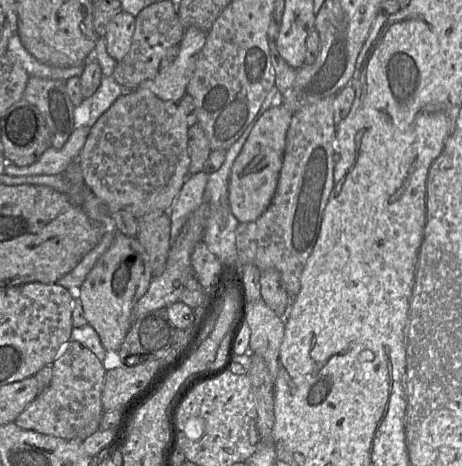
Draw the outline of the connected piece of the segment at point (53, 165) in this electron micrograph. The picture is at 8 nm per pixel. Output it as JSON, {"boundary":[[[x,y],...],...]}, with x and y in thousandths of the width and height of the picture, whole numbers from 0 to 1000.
{"boundary":[[[190,270],[162,277],[132,320],[104,318],[74,352],[54,358],[37,356],[43,373],[58,378],[136,373],[147,356],[167,343],[186,305],[190,277]]]}

